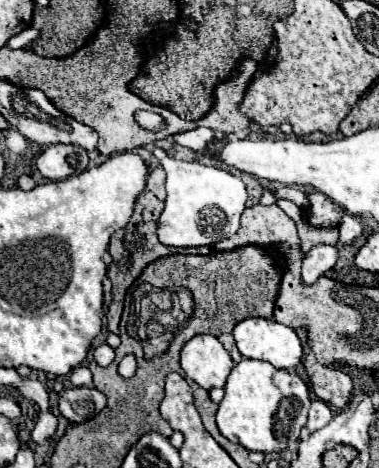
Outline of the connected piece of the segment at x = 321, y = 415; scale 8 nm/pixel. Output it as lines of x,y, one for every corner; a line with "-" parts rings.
314,399
312,405
310,405
310,411
308,411
308,421
306,421
306,429
310,433
322,429
324,425
328,425
332,419
332,411
328,407
328,403
324,403
322,399

